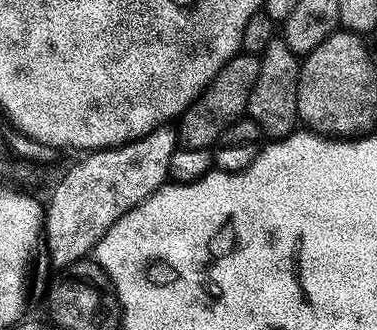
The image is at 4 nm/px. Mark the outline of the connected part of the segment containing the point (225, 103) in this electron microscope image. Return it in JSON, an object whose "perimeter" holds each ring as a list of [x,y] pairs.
{"perimeter":[[[236,53],[221,71],[212,79],[207,88],[200,93],[194,103],[189,106],[177,121],[177,141],[184,149],[211,149],[217,135],[229,127],[229,123],[238,121],[247,112],[247,100],[253,91],[253,83],[257,83],[259,74],[259,57],[253,53]]]}

